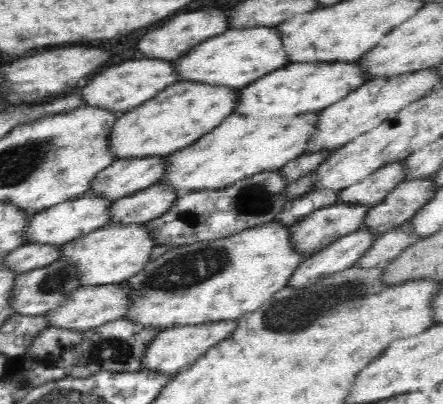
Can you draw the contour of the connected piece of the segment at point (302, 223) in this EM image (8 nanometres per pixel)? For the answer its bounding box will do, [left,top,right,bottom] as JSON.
[289,201,369,258]

